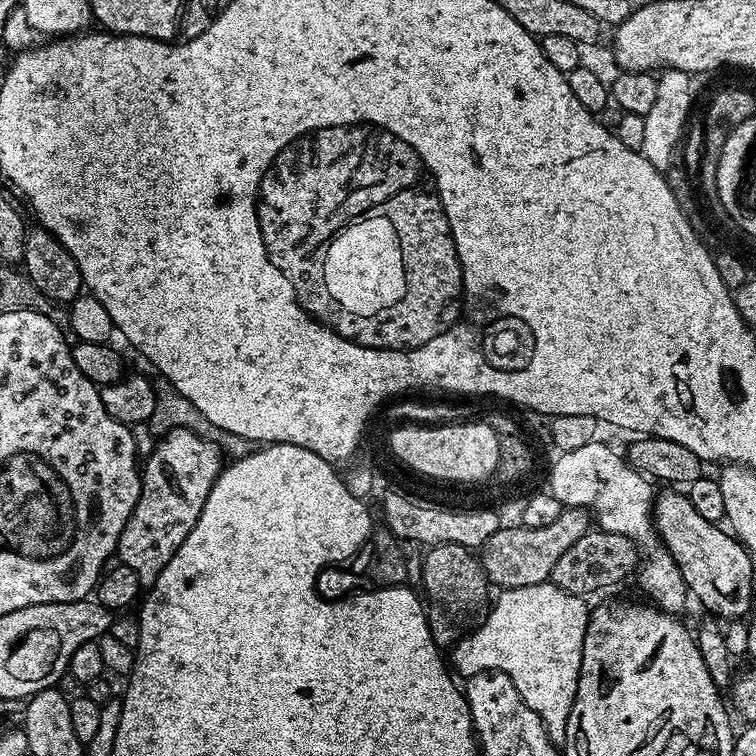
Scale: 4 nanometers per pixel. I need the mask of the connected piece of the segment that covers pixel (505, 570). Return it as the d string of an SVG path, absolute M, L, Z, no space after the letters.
M564 508L558 518L550 522L550 526L501 526L482 549L483 566L489 581L500 590L545 583L551 577L558 558L562 558L562 554L566 554L578 538L585 536L593 524L593 517L587 508Z

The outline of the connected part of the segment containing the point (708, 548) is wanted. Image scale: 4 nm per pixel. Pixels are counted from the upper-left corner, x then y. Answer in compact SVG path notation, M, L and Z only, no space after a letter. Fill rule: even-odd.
M664 490L657 495L654 501L654 527L660 541L668 547L668 553L674 558L695 603L697 600L708 614L724 622L747 617L748 611L754 607L754 556L731 531L725 530L719 523L702 518L702 514L690 506L687 495L680 490Z

